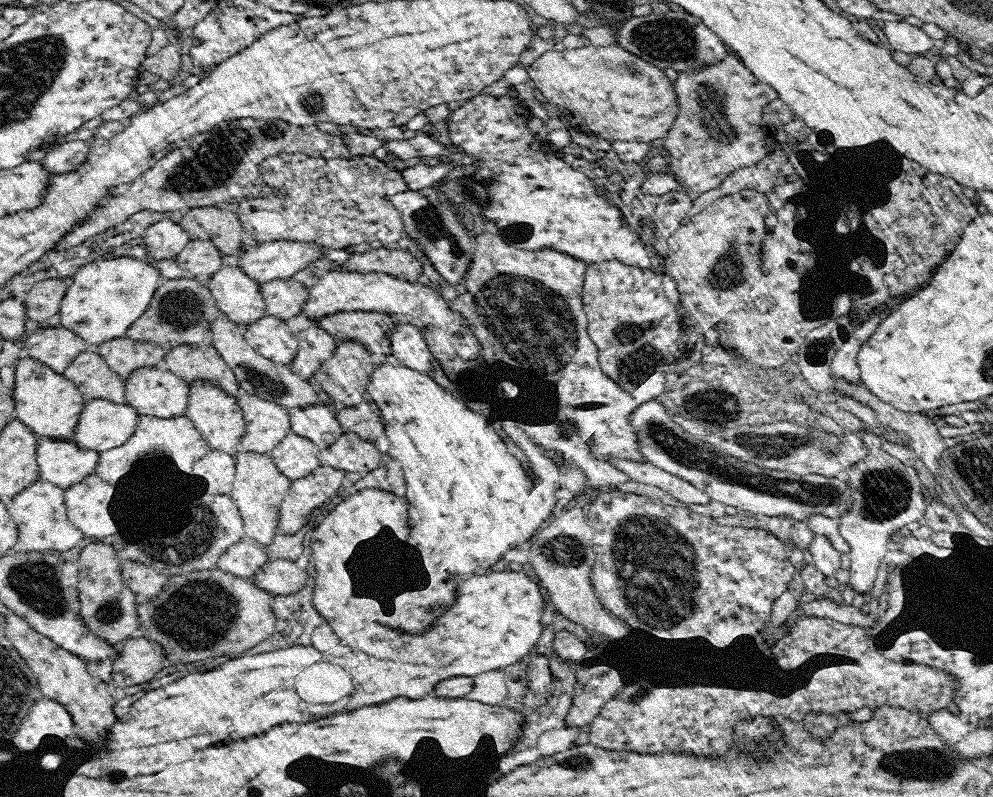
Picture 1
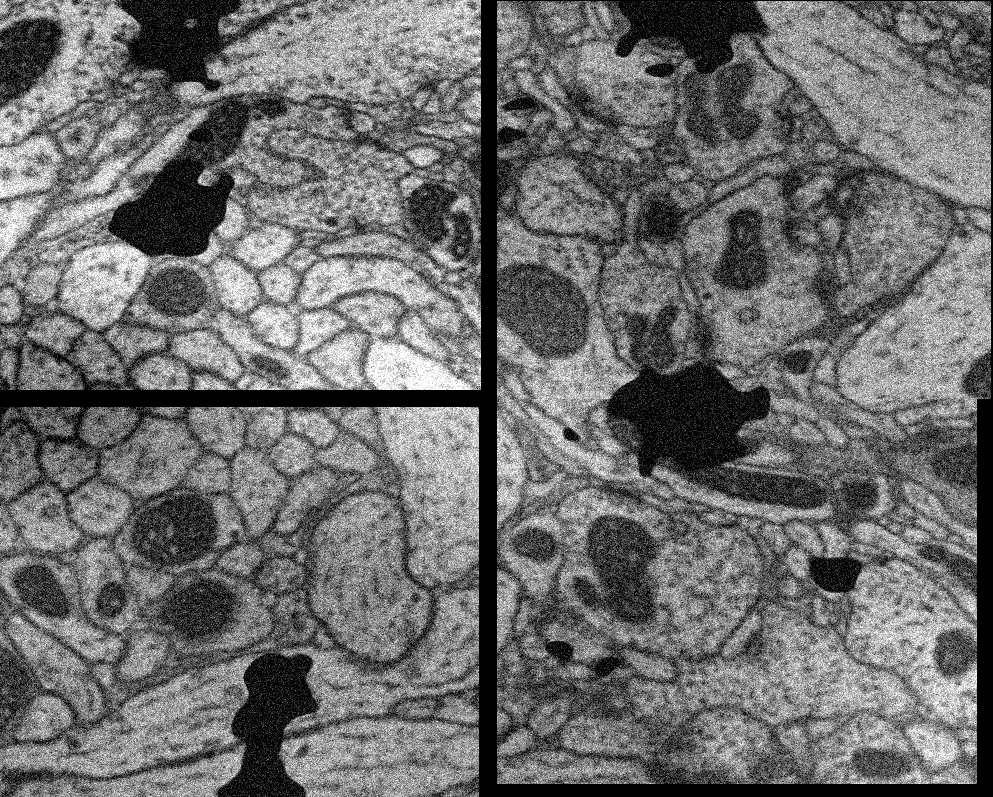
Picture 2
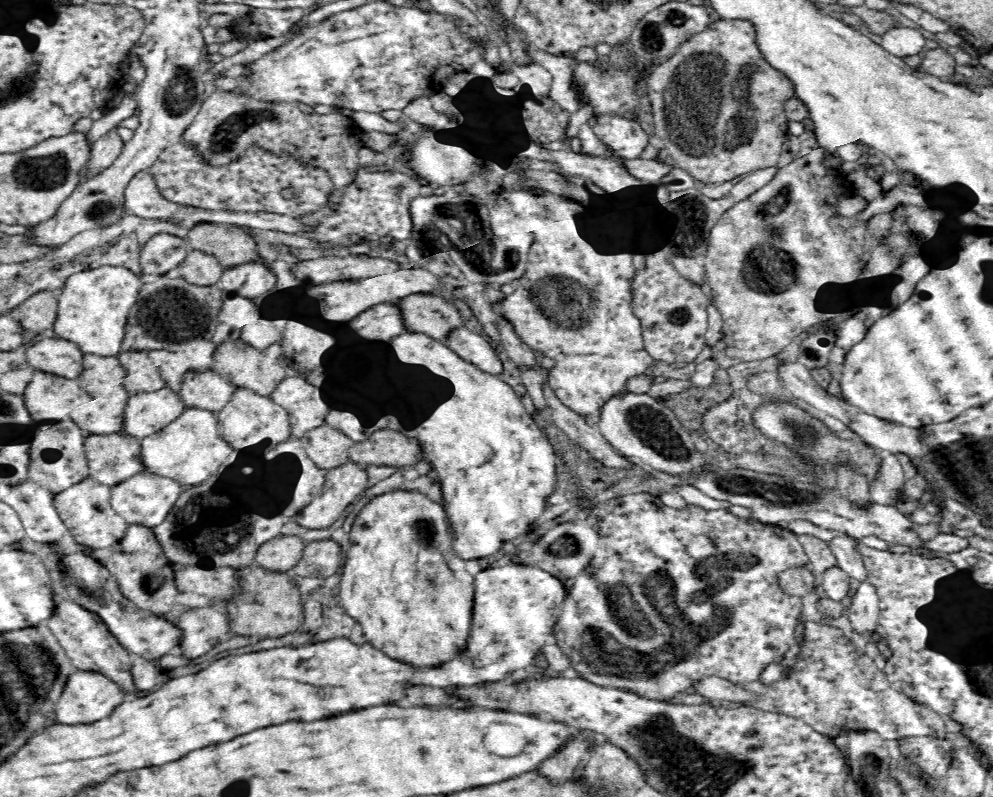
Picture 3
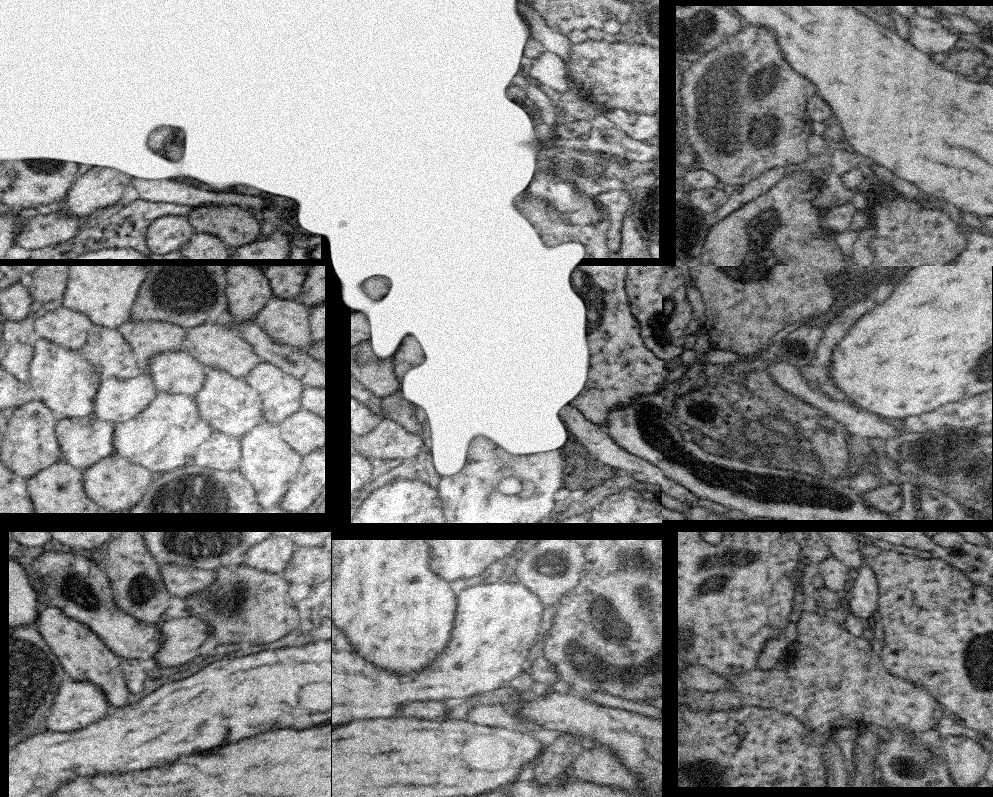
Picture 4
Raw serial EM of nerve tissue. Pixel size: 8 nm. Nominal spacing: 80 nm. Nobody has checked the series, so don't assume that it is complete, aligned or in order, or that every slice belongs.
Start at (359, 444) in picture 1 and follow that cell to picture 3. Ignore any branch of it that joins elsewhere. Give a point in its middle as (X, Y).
(387, 447)

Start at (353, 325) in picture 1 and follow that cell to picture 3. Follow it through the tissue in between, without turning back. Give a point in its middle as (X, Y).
(433, 315)

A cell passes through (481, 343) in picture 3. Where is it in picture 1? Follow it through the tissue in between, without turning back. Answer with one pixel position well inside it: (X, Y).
(407, 346)

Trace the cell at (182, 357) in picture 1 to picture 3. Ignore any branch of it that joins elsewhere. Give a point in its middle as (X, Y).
(236, 360)

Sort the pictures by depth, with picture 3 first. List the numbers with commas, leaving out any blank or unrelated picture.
3, 4, 2, 1

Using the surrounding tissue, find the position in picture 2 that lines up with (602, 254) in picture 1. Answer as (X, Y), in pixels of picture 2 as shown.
(614, 242)

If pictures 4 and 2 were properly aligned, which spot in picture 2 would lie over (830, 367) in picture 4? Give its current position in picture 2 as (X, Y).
(828, 379)

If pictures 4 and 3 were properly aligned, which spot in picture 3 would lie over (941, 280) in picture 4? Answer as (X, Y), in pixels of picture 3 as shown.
(958, 286)

